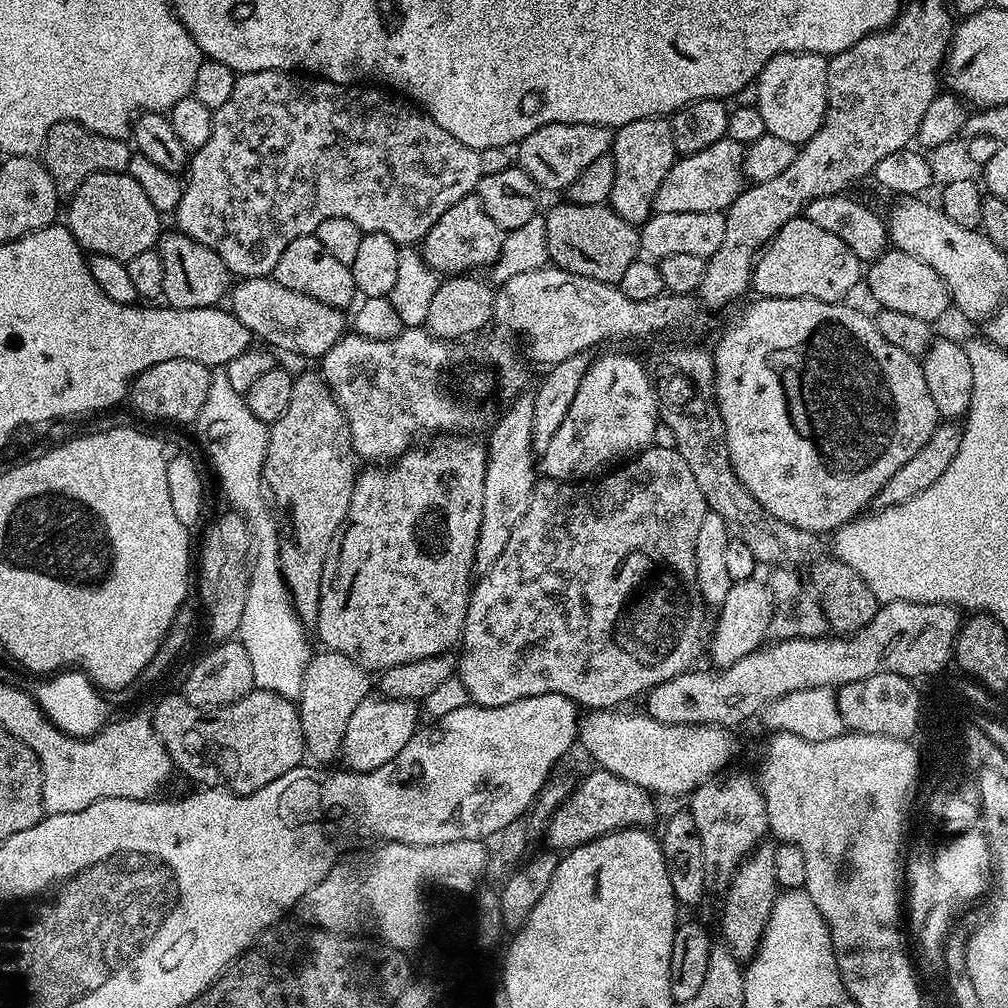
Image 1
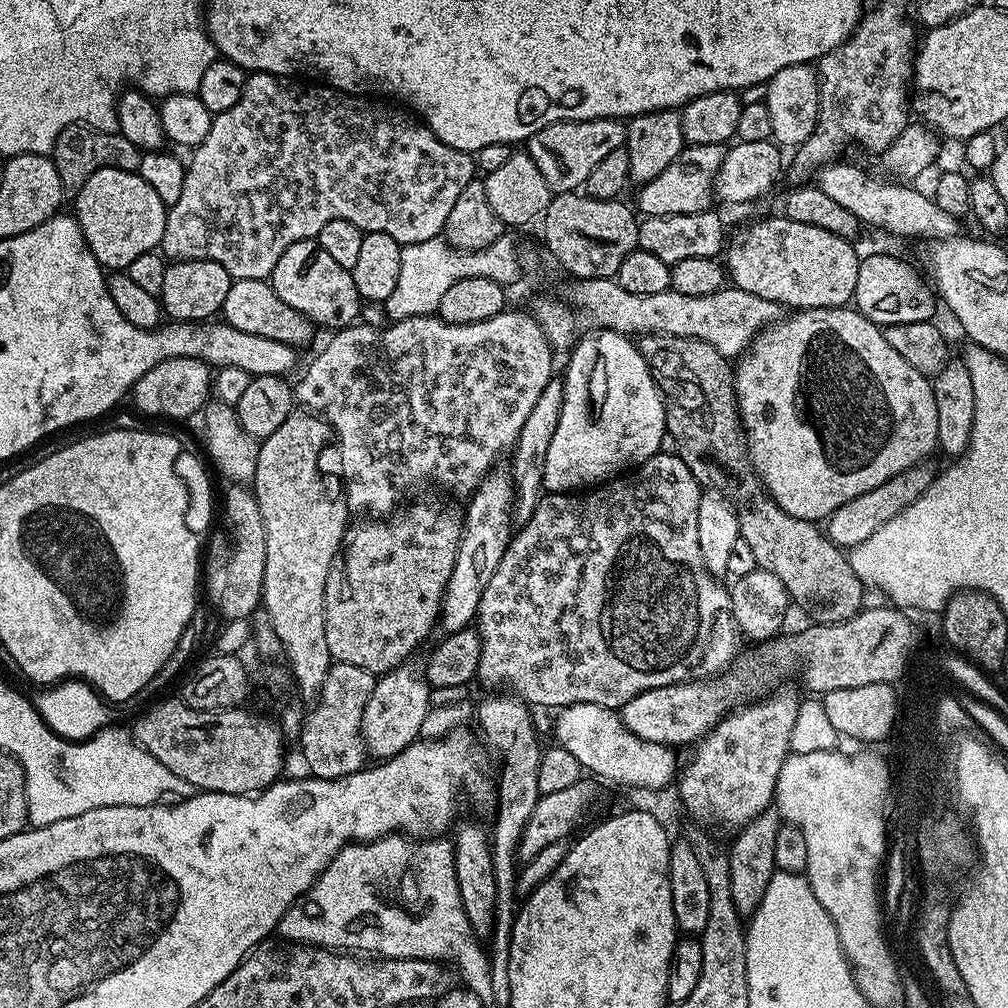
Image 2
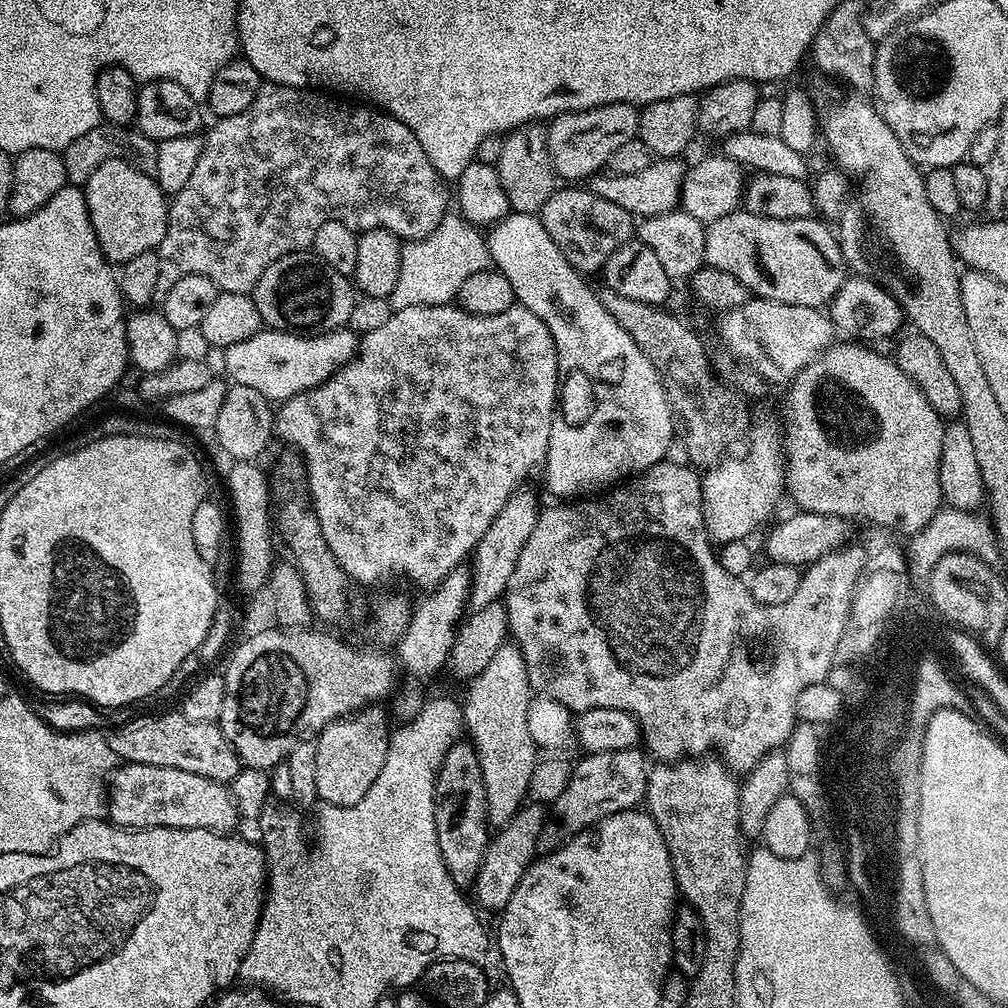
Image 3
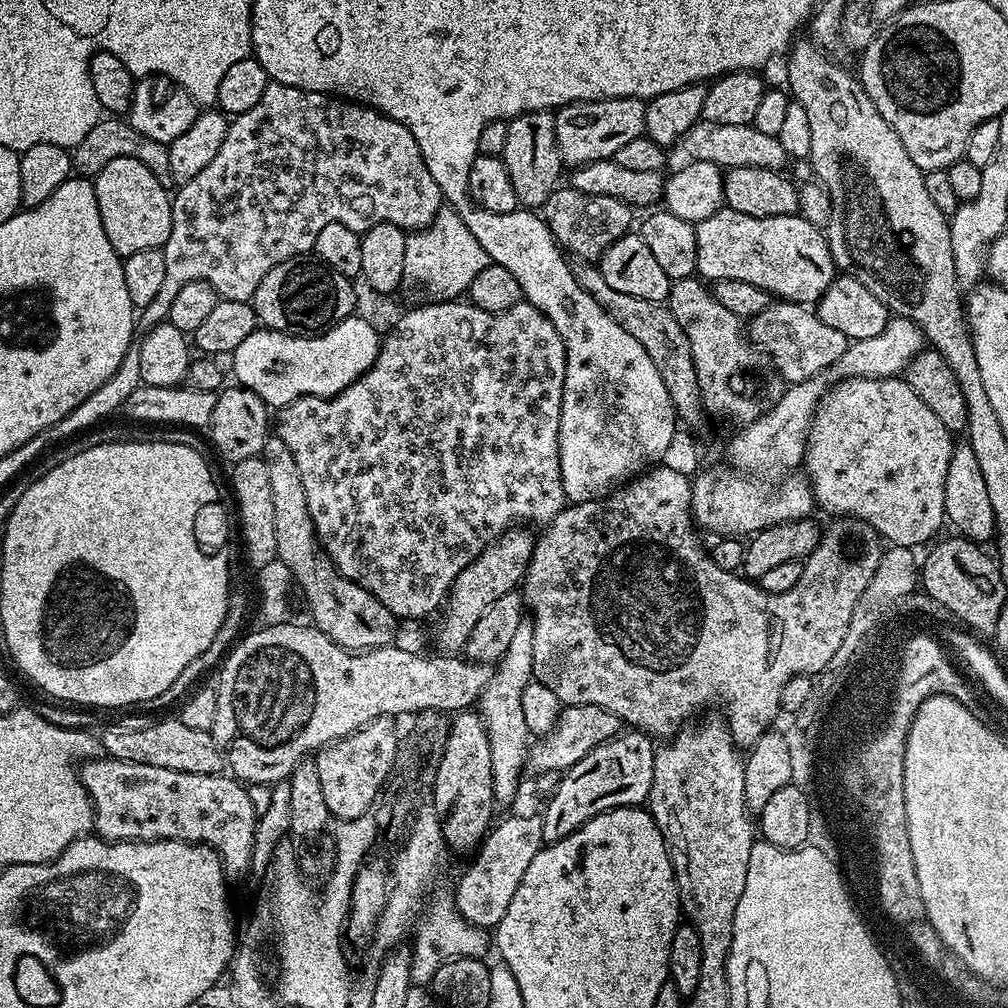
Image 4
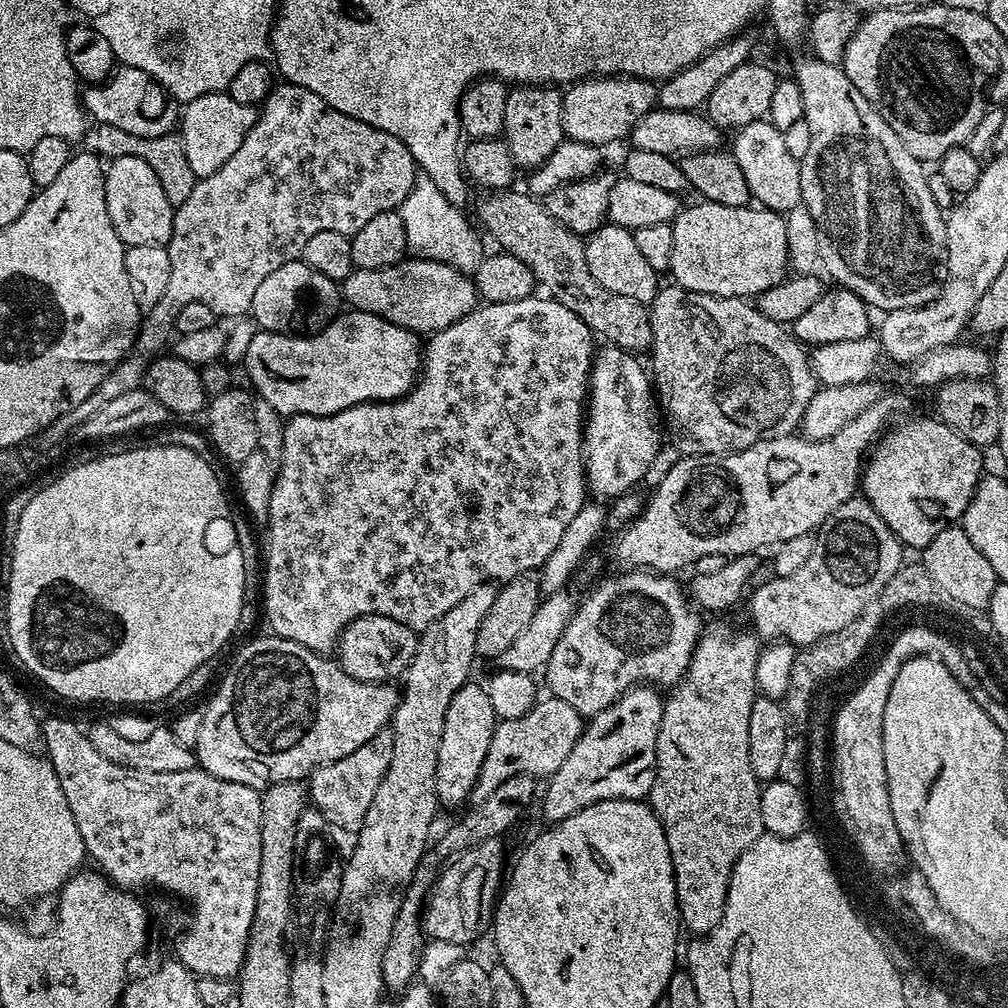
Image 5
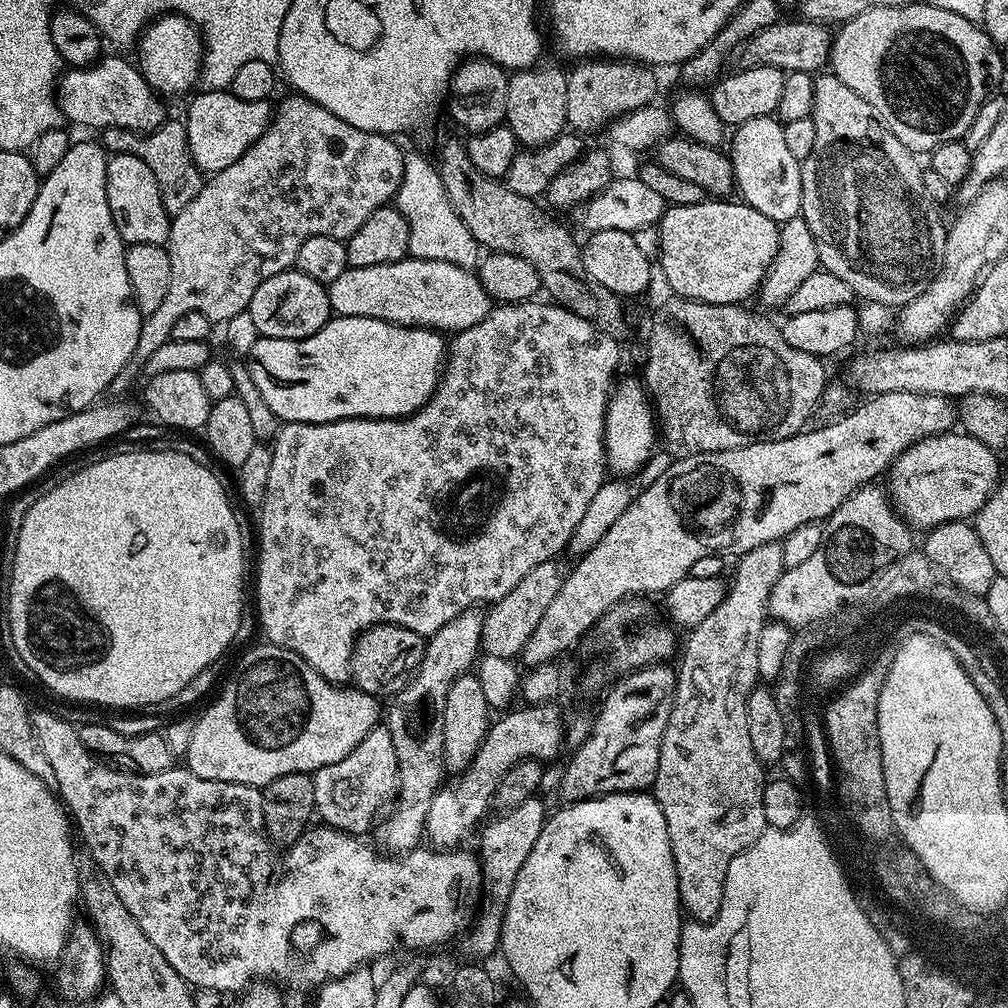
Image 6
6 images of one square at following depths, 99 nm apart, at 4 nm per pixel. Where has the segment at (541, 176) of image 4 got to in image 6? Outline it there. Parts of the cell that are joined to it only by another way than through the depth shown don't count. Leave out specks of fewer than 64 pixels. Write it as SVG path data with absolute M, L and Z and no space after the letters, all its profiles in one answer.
M540 67L521 68L513 71L508 78L508 97L506 98L506 114L504 115L506 127L514 134L517 145L523 146L525 149L549 144L554 137L565 131L568 124L568 115L566 114L568 77L565 69Z

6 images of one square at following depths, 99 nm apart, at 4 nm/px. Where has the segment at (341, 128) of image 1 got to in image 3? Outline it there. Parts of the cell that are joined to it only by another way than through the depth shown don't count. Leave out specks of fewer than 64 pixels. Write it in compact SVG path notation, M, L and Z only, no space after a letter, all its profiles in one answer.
M264 82L261 83L252 105L242 110L242 114L222 116L215 121L216 125L209 130L208 137L206 135L203 137L198 164L194 166L194 174L190 174L190 182L182 186L177 196L171 197L168 205L166 238L162 238L158 249L160 269L157 297L163 298L170 290L170 286L178 282L178 278L186 278L190 274L208 276L216 284L217 289L226 292L251 293L262 278L262 274L266 274L268 267L278 262L278 258L288 255L289 252L311 249L314 234L318 234L318 226L322 226L322 222L337 220L360 232L369 232L371 228L385 228L405 241L420 240L423 236L430 235L440 225L440 219L449 211L450 188L449 185L448 188L444 185L445 177L432 164L426 150L422 148L422 142L412 133L410 126L367 103L349 102L344 98L336 99L340 101L327 100L324 96L327 95L320 90L305 90L291 88L285 84Z

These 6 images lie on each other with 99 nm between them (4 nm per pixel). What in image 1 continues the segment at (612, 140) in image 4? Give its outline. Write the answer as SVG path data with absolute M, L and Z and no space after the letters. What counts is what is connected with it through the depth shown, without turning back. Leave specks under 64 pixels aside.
M547 124L534 130L534 134L530 134L525 140L521 140L514 156L518 161L518 167L530 174L530 178L534 178L537 189L544 191L545 188L548 192L563 193L570 186L570 182L574 182L574 178L578 178L578 174L582 174L582 170L586 170L590 162L594 162L594 158L609 155L613 135L613 129L602 124Z

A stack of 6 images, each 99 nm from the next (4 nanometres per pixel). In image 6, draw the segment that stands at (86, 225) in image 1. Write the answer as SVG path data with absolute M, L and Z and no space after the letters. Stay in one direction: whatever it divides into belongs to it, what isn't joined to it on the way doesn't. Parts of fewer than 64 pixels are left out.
M117 152L109 155L106 166L106 202L110 202L110 214L118 234L129 244L167 245L172 221L168 208L162 202L158 178L150 171L150 166L134 154Z

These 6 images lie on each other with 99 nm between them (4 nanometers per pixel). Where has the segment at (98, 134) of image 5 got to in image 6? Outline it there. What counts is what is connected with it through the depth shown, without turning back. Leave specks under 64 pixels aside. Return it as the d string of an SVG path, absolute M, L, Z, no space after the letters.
M169 119L161 128L153 132L131 132L125 128L105 128L102 132L102 143L109 153L125 152L134 154L150 166L154 178L158 178L158 186L162 194L162 202L168 208L169 217L177 216L194 198L198 198L198 192L204 185L205 177L200 167L194 162L188 145L188 129L183 123Z

